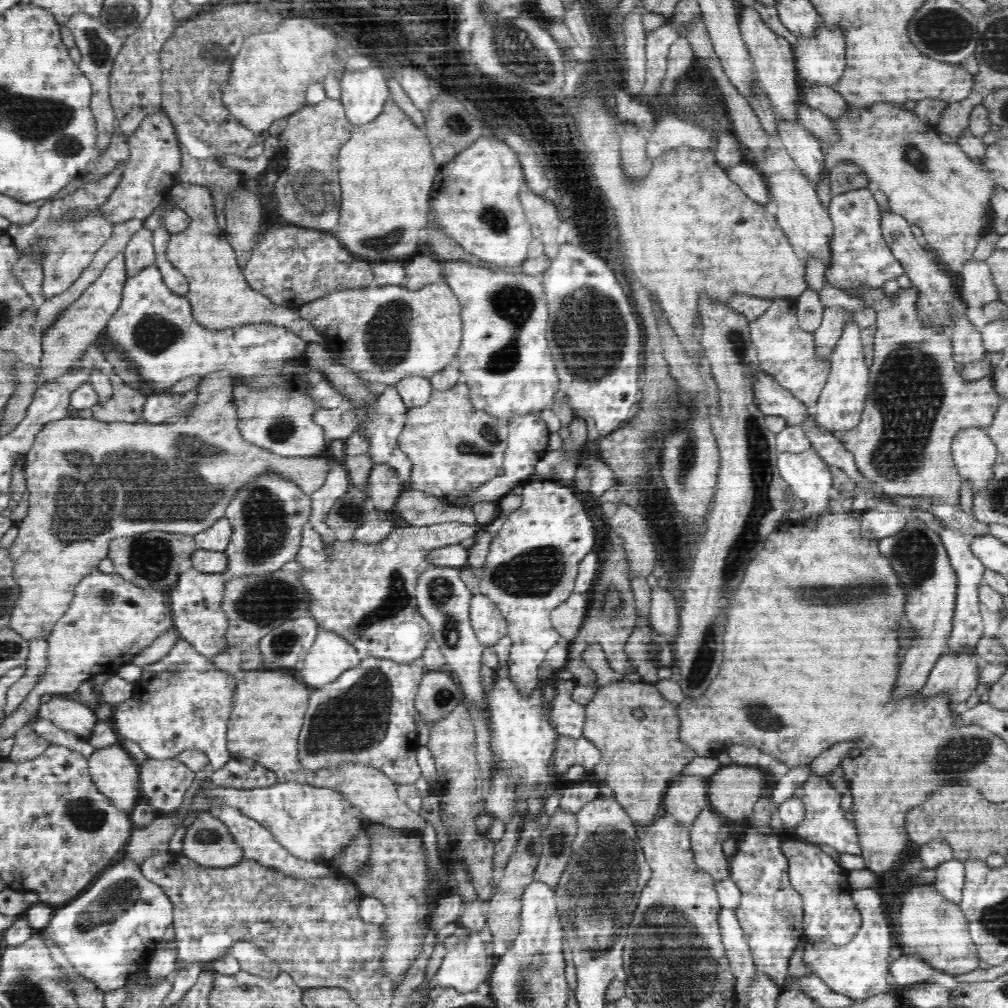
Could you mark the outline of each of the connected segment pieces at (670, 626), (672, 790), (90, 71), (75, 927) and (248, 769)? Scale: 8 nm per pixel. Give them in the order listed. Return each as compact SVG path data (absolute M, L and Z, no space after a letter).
M669 588L651 589L651 610L649 622L653 632L664 636L667 646L671 646L679 628L679 608Z
M684 773L678 776L676 782L671 782L662 803L664 803L664 810L666 810L667 816L671 816L675 820L675 824L678 824L680 828L690 829L691 824L698 818L698 814L702 812L702 808L706 806L708 800L704 777L691 776Z
M77 13L67 20L66 26L70 33L74 35L75 46L81 52L81 61L78 63L79 70L91 82L92 94L90 100L91 112L94 115L97 127L97 150L99 154L105 152L105 148L110 144L113 136L113 130L117 126L117 120L113 106L111 105L111 70L114 64L114 58L118 56L122 48L123 39L116 36L100 17L90 17L88 14Z
M128 858L116 866L112 864L112 868L108 866L78 898L74 898L74 902L68 902L64 908L56 910L45 928L45 935L47 940L62 950L66 960L82 977L92 980L100 990L107 993L123 988L132 975L147 968L166 928L172 923L173 904L165 891L150 882L135 860Z
M232 757L228 765L215 770L208 780L218 786L250 790L273 785L277 782L277 776L250 759Z

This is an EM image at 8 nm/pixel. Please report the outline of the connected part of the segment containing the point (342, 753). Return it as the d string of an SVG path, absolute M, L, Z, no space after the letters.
M370 654L354 668L343 672L336 682L330 683L330 686L312 690L310 708L306 712L298 740L298 746L302 746L299 758L303 766L310 771L322 771L362 763L376 768L397 784L415 785L421 776L417 762L419 747L417 725L422 723L429 725L429 720L418 712L416 706L419 684L425 671L422 658L398 663L393 659L384 660Z

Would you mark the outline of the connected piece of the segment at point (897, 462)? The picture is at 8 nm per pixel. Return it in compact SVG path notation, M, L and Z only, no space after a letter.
M862 282L850 290L850 295L866 302L877 314L873 363L869 368L869 391L862 410L862 418L843 434L842 444L855 456L858 471L876 483L888 496L926 497L932 501L931 510L940 504L960 506L962 478L951 453L952 438L958 428L968 426L990 428L1001 397L994 388L992 377L969 380L956 370L949 329L944 325L932 327L918 315L921 292L909 287L890 299L884 288L872 288Z

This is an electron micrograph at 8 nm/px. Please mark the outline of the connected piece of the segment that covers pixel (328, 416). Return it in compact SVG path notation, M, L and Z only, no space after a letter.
M349 407L336 409L320 408L314 412L314 421L322 426L325 440L329 443L333 440L345 440L357 433L361 426L357 413Z

